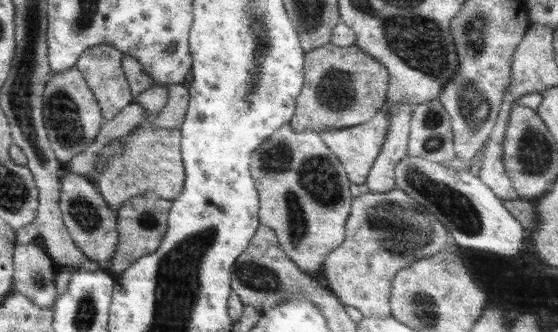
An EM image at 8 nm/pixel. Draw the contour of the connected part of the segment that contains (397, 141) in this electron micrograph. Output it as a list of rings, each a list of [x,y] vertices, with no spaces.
[[[399,103],[390,108],[389,132],[387,132],[381,152],[376,156],[373,166],[371,166],[368,177],[368,190],[374,193],[389,192],[397,188],[395,182],[395,165],[407,155],[409,132],[411,129],[411,117],[414,106],[411,103]]]

